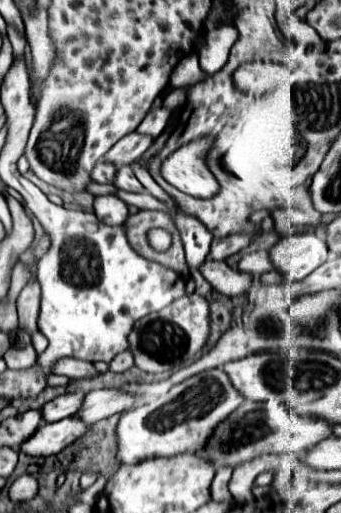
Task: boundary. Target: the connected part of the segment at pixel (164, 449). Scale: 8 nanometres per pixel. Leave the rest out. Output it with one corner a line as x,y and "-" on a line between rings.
214,368
206,370
198,376
192,376
176,386
170,388
170,392
162,394
154,402
148,402
144,406
136,406
130,412
120,416
120,422
116,426
116,460
118,464
138,464
148,458
160,458
160,456
176,456
182,452
196,452
202,450
202,444
208,440
212,430
218,422
222,422
230,412
234,412
244,398
234,390
224,370

